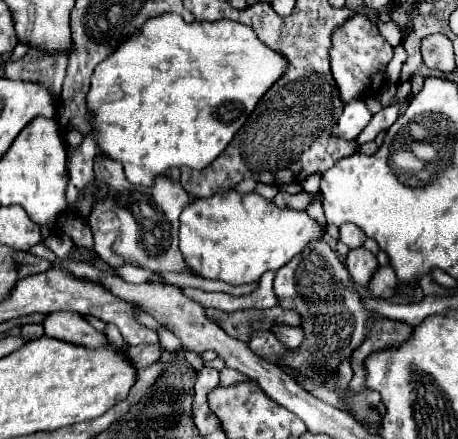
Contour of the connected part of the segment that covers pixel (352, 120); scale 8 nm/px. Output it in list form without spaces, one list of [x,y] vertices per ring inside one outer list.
[[[354,99],[344,107],[344,113],[340,115],[334,127],[334,135],[344,139],[356,139],[360,131],[370,123],[370,119],[372,119],[372,113],[368,111],[366,103],[362,99]]]

